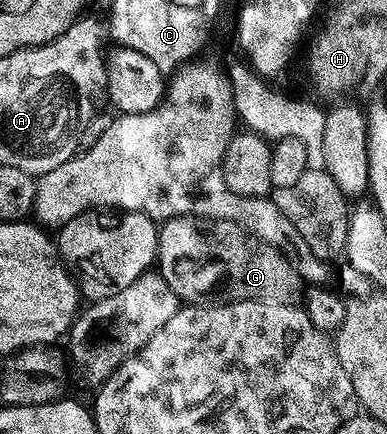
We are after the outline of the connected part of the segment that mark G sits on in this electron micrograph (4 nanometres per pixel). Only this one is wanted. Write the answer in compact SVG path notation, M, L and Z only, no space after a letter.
M176 216L159 224L155 266L166 285L170 285L178 298L188 305L211 305L217 301L262 301L296 305L301 302L306 291L304 280L294 269L294 265L290 265L290 261L286 261L286 257L278 253L278 249L254 238L249 231L244 231L232 221L204 219L202 216Z

